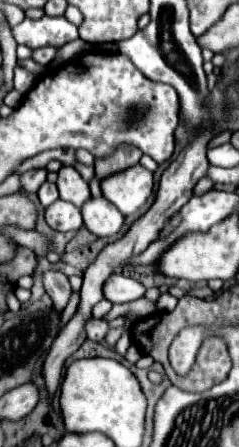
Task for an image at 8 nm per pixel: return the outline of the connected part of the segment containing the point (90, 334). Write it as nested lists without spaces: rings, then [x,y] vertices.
[[[91,318],[85,326],[87,330],[87,338],[95,340],[95,342],[103,342],[107,332],[109,332],[109,322],[107,320],[97,320],[97,318]]]

